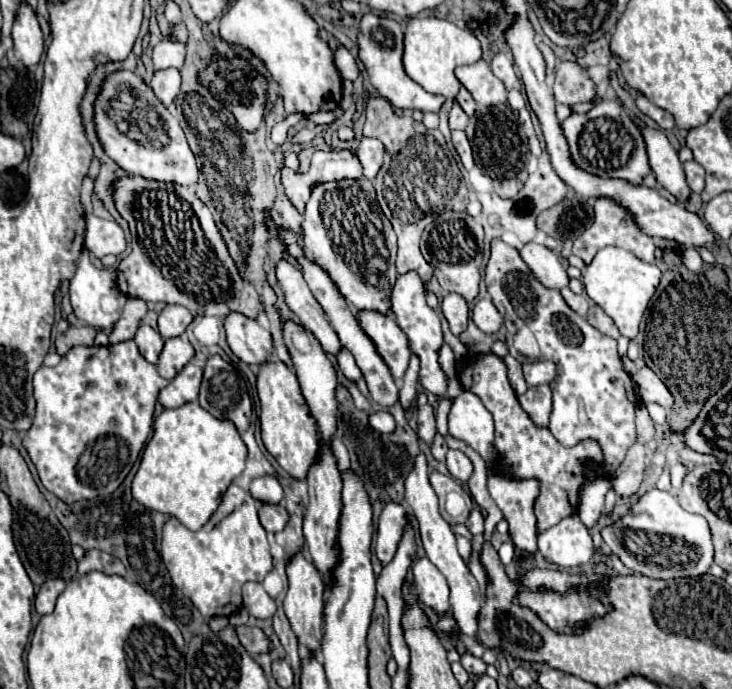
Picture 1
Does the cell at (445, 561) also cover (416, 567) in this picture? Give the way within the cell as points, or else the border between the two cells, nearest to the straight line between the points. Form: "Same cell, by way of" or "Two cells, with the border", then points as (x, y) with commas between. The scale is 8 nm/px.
Two cells, with the border (426, 557), (447, 579), (450, 588), (450, 611)

